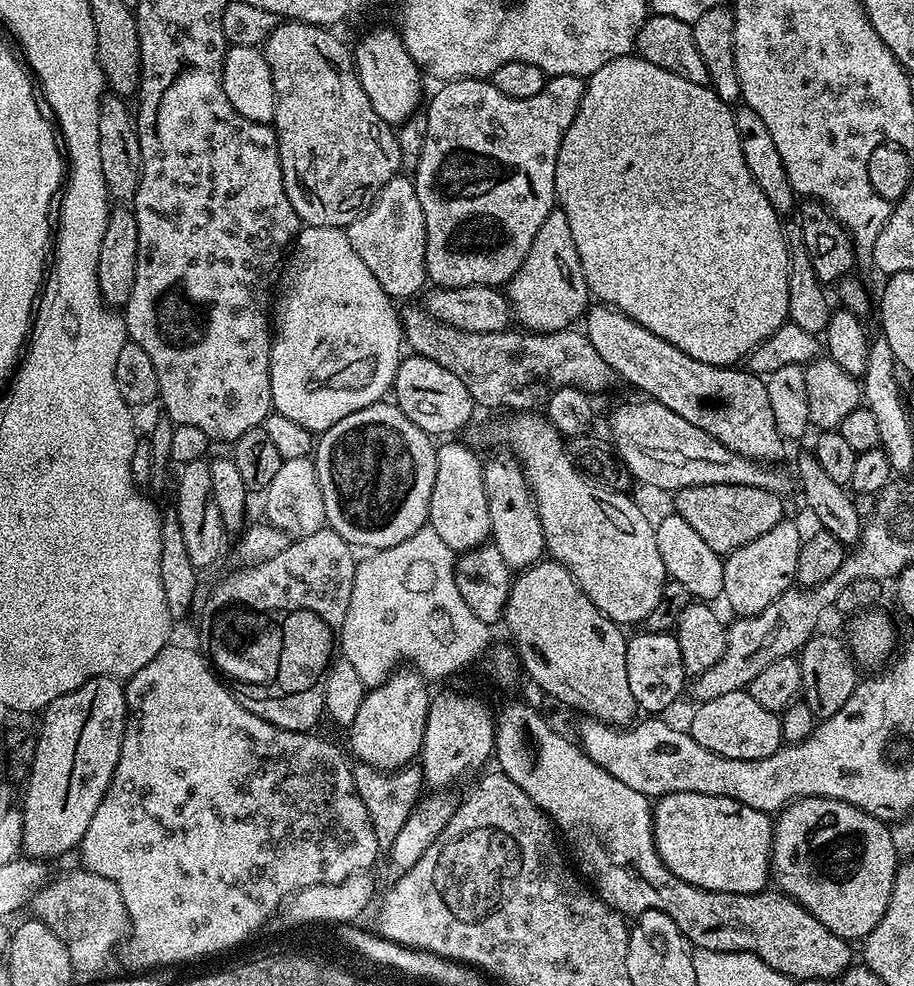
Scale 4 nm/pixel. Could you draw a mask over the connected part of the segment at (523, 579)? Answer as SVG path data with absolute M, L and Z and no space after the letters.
M541 558L538 563L523 569L512 581L508 600L504 603L502 624L503 627L508 627L508 632L512 635L511 647L519 667L524 667L525 674L546 695L553 696L558 703L565 704L576 712L584 712L580 714L604 724L627 726L637 719L634 694L630 694L630 686L626 682L626 646L629 637L624 636L625 629L621 625L615 624L594 606L594 602L590 602L590 598L576 584L576 579L564 564L551 558Z

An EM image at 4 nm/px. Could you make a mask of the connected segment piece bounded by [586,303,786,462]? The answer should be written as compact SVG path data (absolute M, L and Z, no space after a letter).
M606 304L589 307L587 320L586 335L594 350L610 362L621 381L641 388L647 399L656 400L666 410L674 410L674 414L682 414L686 422L698 426L698 430L706 430L710 438L718 438L722 446L746 458L757 462L776 462L779 458L786 441L774 422L764 380L755 372L740 366L719 368L698 362L698 358L690 358L678 346L658 338L658 334L650 334L646 326Z

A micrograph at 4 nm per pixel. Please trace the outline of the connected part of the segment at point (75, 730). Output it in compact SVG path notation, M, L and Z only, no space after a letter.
M92 676L82 686L78 686L78 690L70 690L70 694L62 694L58 698L54 698L54 702L50 702L48 707L43 709L43 716L44 721L41 722L40 730L38 729L36 737L36 753L33 756L32 771L26 779L28 789L24 792L24 804L22 803L24 814L24 821L22 822L22 852L25 857L33 860L50 862L54 856L64 856L71 848L73 851L79 845L80 840L86 834L86 826L90 826L90 818L94 818L94 810L98 810L98 806L110 786L110 778L114 774L114 766L118 766L118 754L122 750L124 725L128 718L124 684L114 676Z

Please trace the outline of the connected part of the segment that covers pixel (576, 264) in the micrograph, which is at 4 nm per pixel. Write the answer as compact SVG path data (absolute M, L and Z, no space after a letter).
M553 210L538 226L538 234L534 238L522 266L512 275L506 285L506 295L515 323L529 332L561 332L563 328L572 328L575 320L585 315L590 304L588 283L582 274L582 262L578 258L578 250L574 246L574 238L570 238L570 224L566 222L566 214Z

